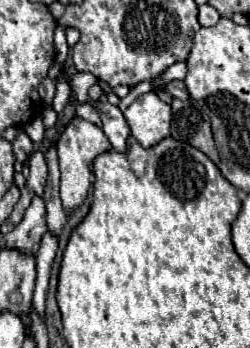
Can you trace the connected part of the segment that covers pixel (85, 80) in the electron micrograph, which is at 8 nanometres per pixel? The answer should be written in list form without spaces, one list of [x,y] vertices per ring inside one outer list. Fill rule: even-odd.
[[[78,72],[78,74],[74,74],[74,76],[68,76],[68,74],[66,74],[66,78],[68,78],[68,82],[70,82],[70,86],[72,86],[72,92],[74,92],[74,98],[76,98],[78,102],[92,102],[92,100],[88,98],[88,88],[90,88],[92,84],[96,84],[98,80],[96,80],[90,72]]]

